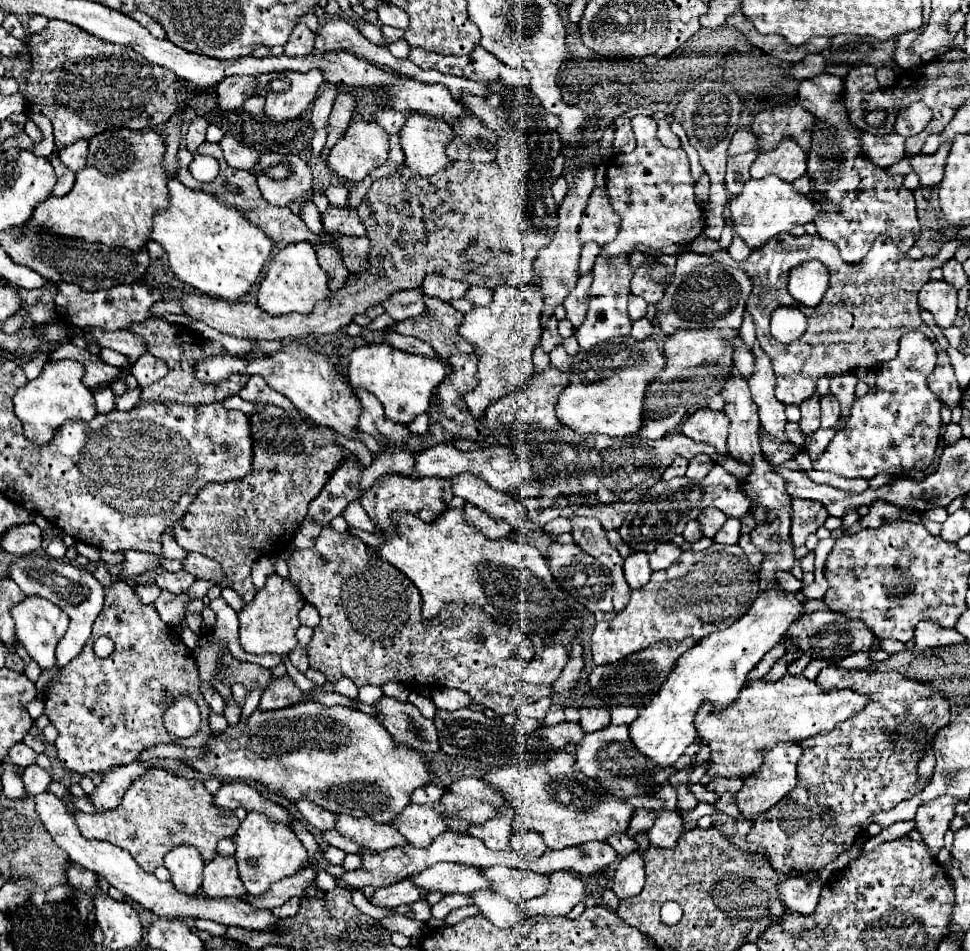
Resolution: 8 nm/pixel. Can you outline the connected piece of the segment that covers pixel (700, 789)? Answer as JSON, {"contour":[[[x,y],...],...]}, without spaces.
{"contour":[[[690,784],[690,792],[696,796],[696,800],[698,802],[710,802],[710,804],[714,804],[720,796],[716,794],[716,792],[708,792],[708,788],[704,786],[704,784]]]}

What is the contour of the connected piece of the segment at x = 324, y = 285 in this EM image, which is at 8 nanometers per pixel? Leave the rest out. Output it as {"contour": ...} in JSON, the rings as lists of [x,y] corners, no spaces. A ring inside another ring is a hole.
{"contour":[[[310,242],[288,244],[270,262],[268,272],[266,272],[264,280],[260,282],[258,302],[272,316],[282,316],[282,314],[290,314],[290,312],[310,314],[314,310],[316,302],[324,302],[332,296],[328,282],[330,282],[330,276],[328,276],[328,272],[324,272],[320,268],[316,252]]]}

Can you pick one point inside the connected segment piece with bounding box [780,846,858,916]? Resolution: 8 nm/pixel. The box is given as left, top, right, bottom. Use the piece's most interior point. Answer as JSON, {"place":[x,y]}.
{"place":[800,896]}

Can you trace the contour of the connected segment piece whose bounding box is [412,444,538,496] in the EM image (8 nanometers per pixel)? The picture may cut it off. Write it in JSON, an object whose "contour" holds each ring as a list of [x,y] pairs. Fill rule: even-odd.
{"contour":[[[438,444],[434,448],[428,448],[424,450],[422,454],[416,454],[414,456],[414,472],[412,472],[412,478],[454,478],[462,472],[470,472],[474,476],[480,476],[482,480],[486,480],[494,490],[500,490],[500,492],[506,492],[506,494],[512,494],[516,488],[524,486],[526,488],[526,494],[530,496],[536,496],[538,494],[538,488],[526,484],[532,476],[532,468],[518,460],[508,448],[504,446],[494,446],[494,448],[478,448],[474,452],[460,452],[456,448],[452,448],[450,444]]]}

